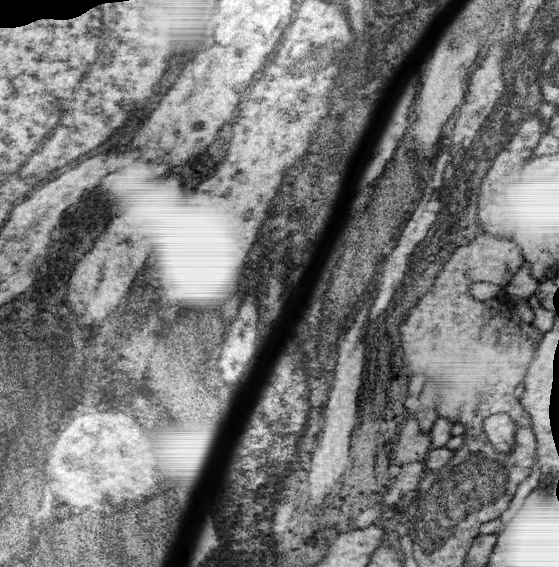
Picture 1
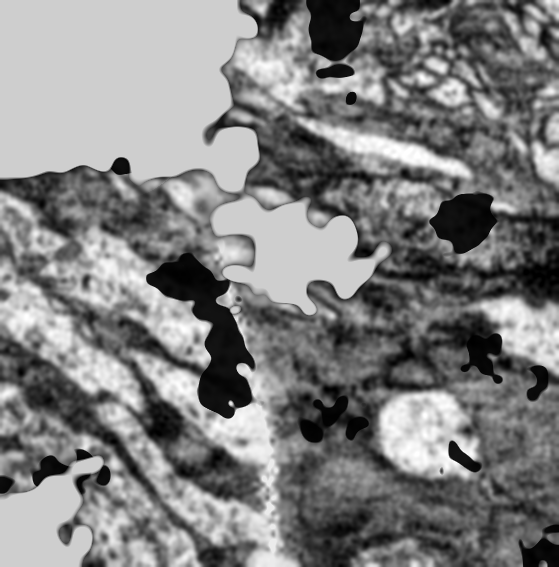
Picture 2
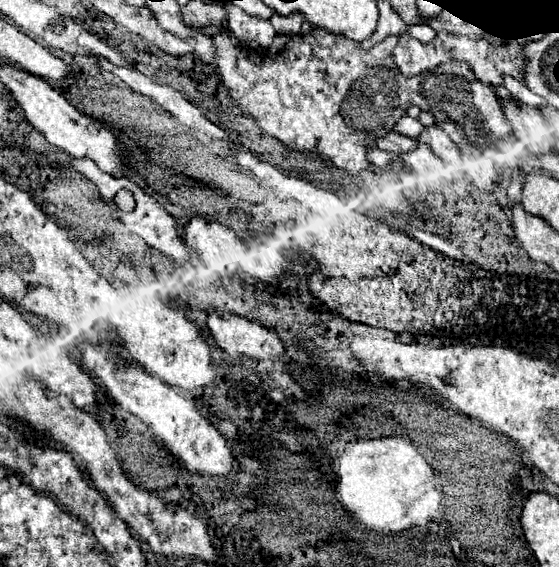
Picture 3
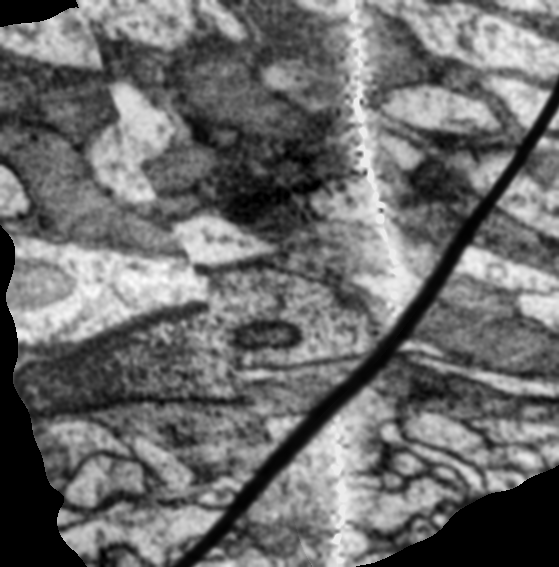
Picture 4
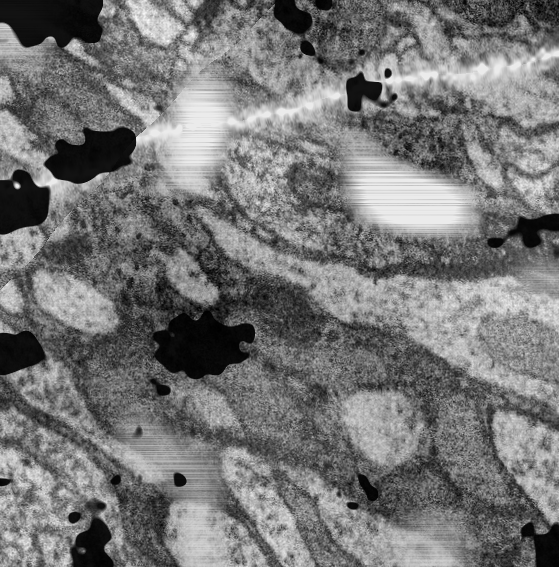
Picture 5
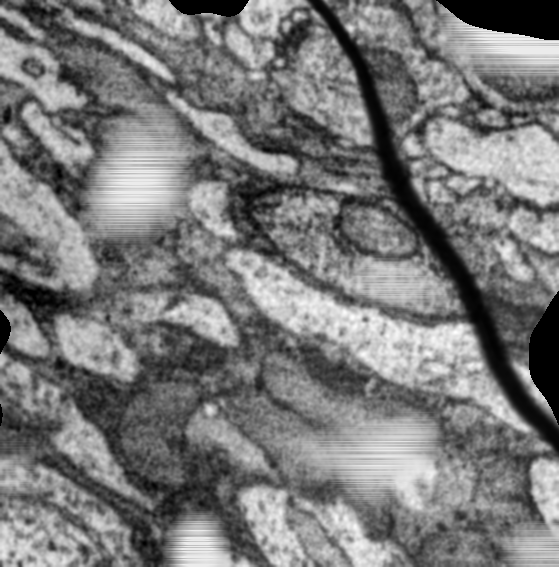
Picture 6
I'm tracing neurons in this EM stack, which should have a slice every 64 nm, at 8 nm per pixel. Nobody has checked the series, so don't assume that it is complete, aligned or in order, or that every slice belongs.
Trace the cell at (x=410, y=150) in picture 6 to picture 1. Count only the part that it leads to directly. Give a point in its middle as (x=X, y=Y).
(x=440, y=434)

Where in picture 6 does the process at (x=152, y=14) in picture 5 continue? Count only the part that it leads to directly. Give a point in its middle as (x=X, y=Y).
(x=254, y=54)

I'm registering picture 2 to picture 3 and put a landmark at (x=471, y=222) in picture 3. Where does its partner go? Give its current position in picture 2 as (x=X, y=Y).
(x=490, y=167)

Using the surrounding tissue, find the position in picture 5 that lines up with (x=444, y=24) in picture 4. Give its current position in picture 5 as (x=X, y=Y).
(x=54, y=389)

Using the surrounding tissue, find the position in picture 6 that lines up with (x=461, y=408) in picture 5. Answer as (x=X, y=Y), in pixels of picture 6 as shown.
(x=507, y=462)

